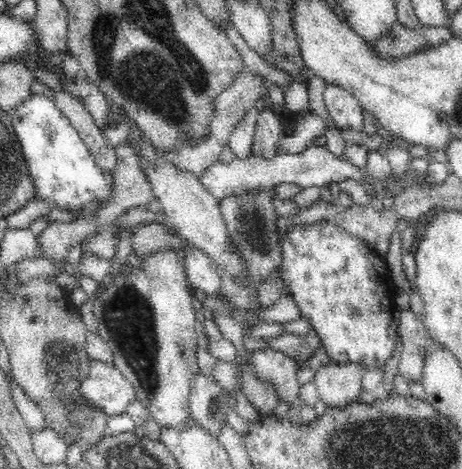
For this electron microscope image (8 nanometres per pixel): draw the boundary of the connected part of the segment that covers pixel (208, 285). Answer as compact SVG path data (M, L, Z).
M192 246L182 250L182 261L186 281L194 292L200 291L207 295L216 295L220 291L218 265L204 251Z

